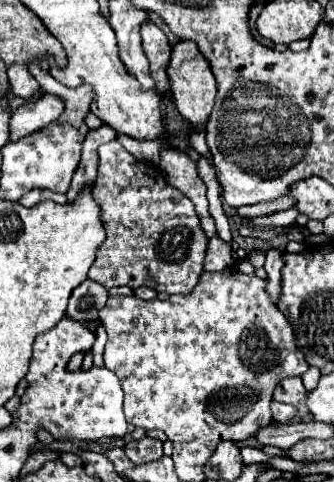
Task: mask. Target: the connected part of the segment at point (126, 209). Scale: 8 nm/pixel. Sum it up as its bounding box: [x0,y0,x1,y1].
[88,141,208,295]

